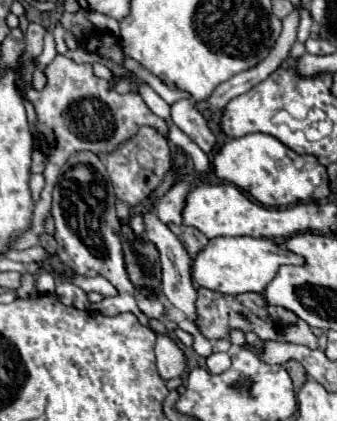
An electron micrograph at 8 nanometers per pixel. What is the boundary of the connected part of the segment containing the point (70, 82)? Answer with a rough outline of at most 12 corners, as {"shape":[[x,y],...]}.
{"shape":[[62,55],[42,91],[20,71],[48,141],[44,191],[68,155],[114,151],[138,127],[168,133],[138,91]]}

